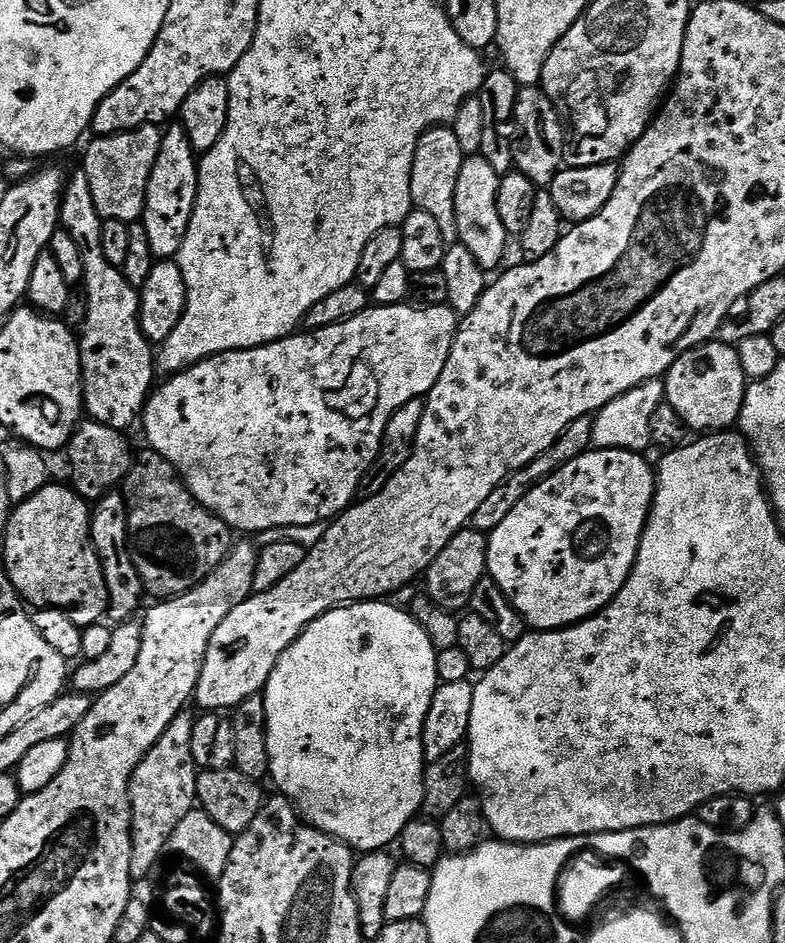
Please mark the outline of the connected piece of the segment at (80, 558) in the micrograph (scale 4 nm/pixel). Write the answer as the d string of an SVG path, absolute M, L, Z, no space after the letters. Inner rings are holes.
M50 482L26 502L15 505L2 544L2 562L21 600L36 608L63 608L82 629L105 619L108 591L96 547L92 545L90 508L71 487Z

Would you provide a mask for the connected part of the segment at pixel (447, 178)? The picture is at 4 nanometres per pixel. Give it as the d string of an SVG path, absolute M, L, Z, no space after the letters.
M450 126L428 129L414 150L414 166L410 174L412 202L415 207L426 210L426 214L438 221L445 245L457 243L454 190L458 186L458 173L461 172L465 159L462 146L458 146L458 134L454 134Z

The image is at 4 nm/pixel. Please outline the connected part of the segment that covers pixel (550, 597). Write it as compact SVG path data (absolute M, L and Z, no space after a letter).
M586 450L531 488L488 536L487 575L510 598L529 629L554 632L595 616L622 590L636 564L640 539L656 498L656 472L639 452Z

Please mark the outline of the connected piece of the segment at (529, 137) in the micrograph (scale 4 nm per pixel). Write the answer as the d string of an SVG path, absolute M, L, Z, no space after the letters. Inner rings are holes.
M521 87L516 99L515 128L512 149L515 171L526 174L538 186L551 185L566 164L566 124L556 101L547 96L543 87Z

